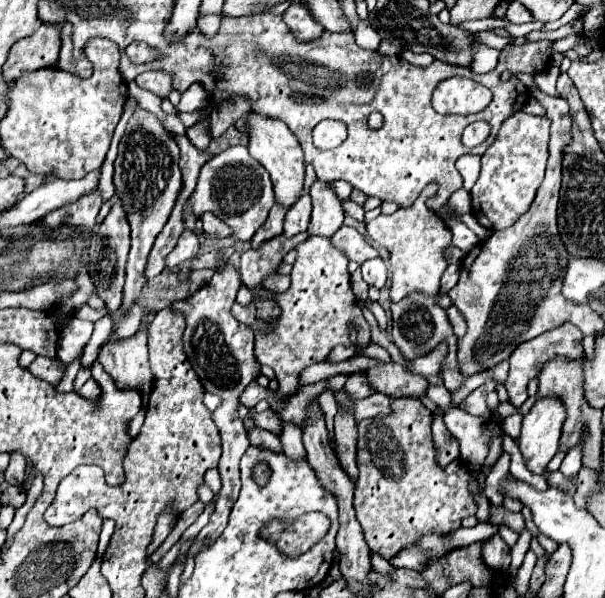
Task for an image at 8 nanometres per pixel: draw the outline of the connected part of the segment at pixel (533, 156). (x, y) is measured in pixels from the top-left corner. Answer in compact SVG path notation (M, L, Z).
M523 111L513 113L501 123L501 129L491 147L481 157L481 175L471 189L473 215L489 231L507 229L527 207L531 205L535 191L545 175L549 143L549 119L527 115Z

